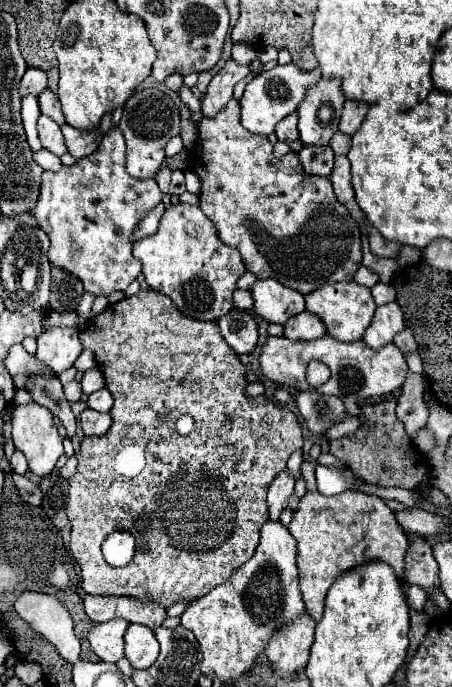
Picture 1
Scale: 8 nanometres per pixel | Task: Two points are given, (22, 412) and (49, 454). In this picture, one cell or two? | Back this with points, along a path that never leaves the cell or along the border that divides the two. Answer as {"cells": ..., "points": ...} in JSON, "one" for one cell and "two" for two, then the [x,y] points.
{"cells":"one","points":[[49,450]]}

